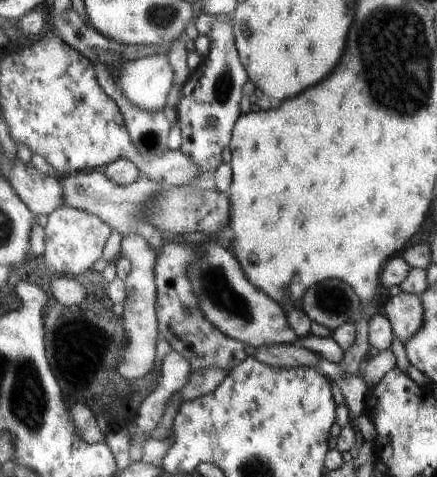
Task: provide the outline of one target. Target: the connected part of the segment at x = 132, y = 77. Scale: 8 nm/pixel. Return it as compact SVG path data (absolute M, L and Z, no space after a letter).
M161 53L124 62L115 69L118 87L126 99L140 109L161 111L174 83L171 65Z

